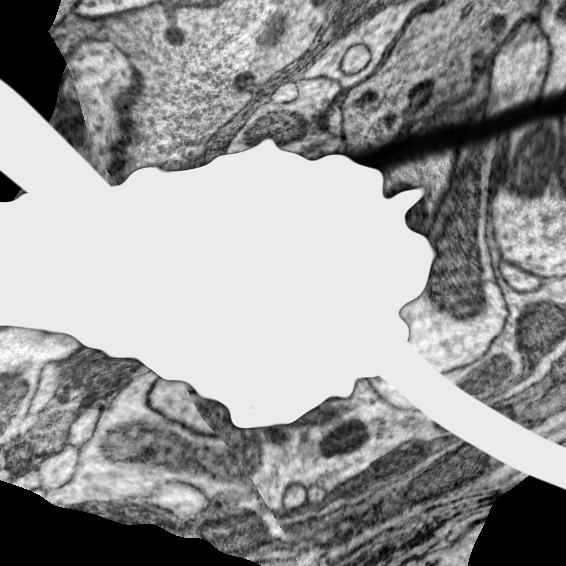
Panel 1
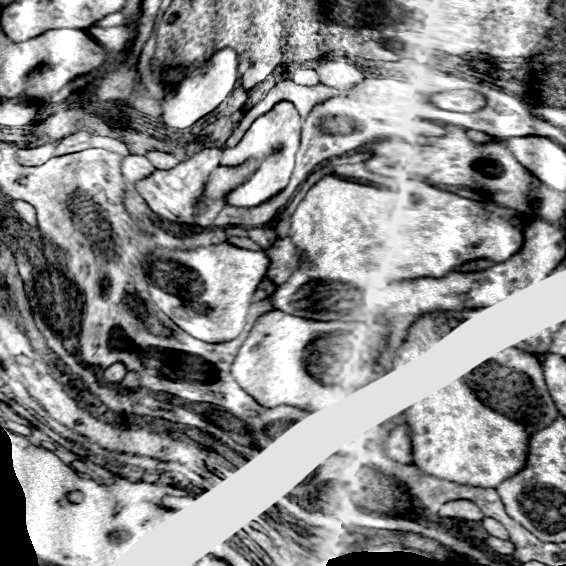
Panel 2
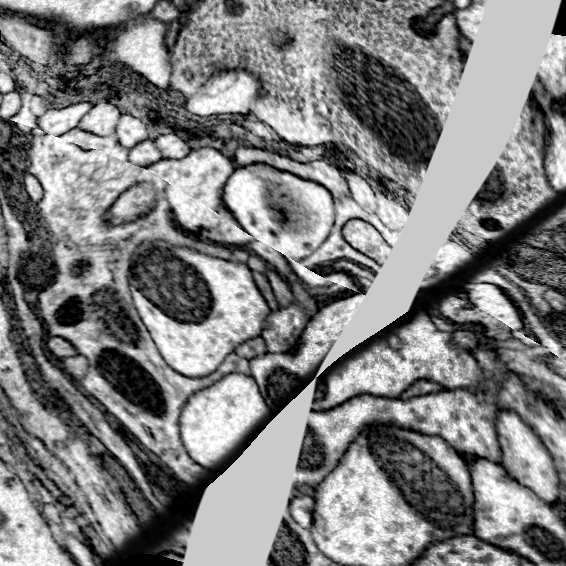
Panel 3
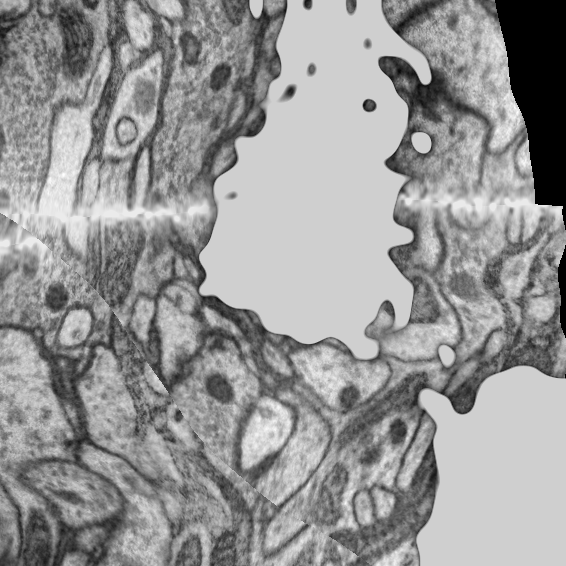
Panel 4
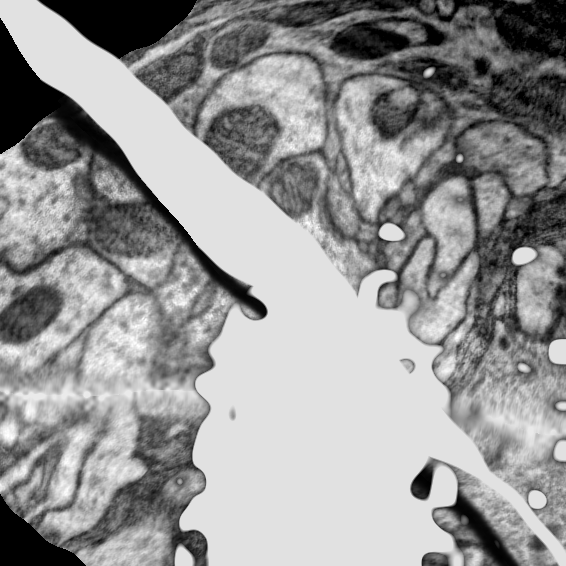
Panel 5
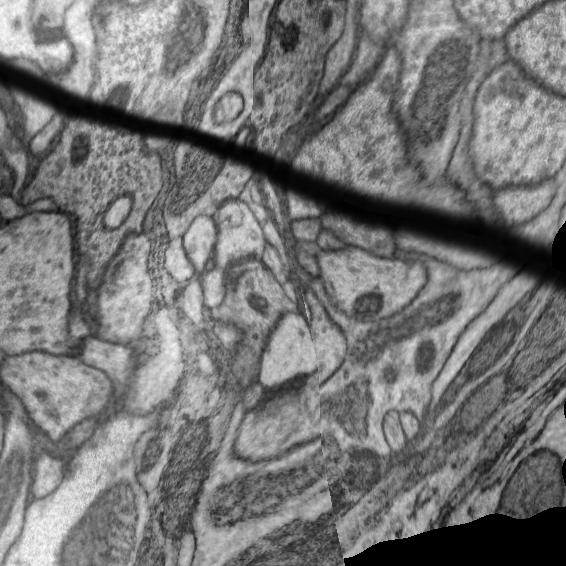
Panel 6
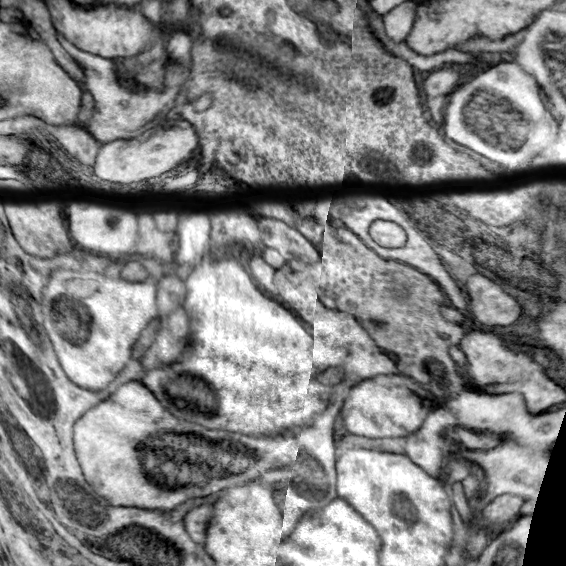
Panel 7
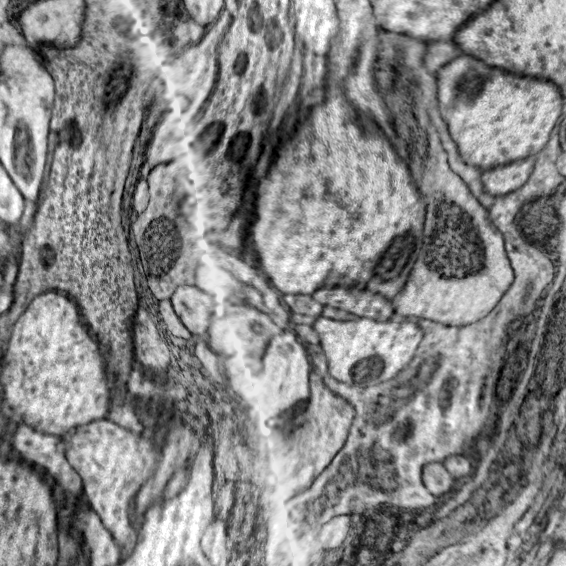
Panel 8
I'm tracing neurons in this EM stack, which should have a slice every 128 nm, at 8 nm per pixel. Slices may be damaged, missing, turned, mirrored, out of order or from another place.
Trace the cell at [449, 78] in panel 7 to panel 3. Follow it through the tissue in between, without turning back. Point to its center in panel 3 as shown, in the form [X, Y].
[559, 162]

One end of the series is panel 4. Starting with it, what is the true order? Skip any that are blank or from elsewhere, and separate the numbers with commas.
4, 6, 8, 1, 7, 5, 2, 3

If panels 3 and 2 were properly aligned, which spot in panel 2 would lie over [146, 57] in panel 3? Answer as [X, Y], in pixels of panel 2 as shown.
[109, 94]

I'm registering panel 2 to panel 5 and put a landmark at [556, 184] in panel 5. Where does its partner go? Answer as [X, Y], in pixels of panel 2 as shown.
[119, 157]

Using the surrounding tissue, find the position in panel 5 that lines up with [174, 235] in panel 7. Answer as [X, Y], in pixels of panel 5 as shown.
[393, 258]

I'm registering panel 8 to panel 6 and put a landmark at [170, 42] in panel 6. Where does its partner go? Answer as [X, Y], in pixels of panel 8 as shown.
[106, 73]

